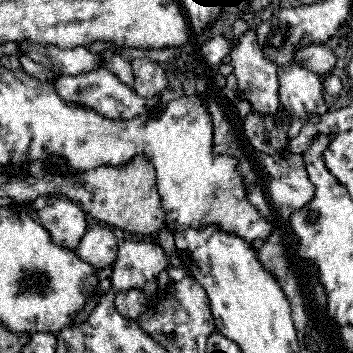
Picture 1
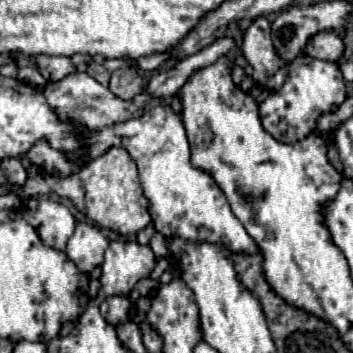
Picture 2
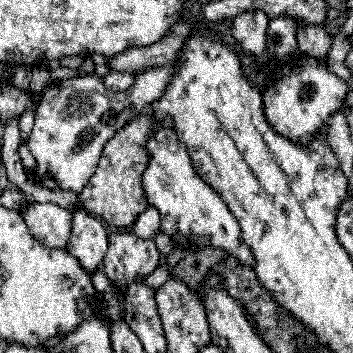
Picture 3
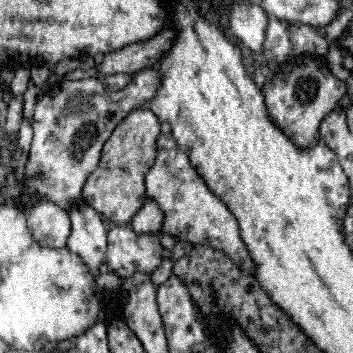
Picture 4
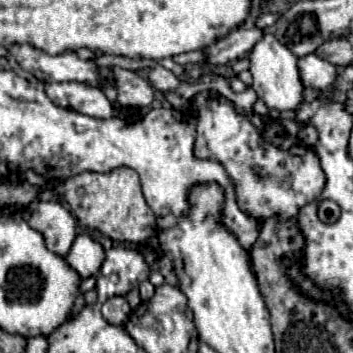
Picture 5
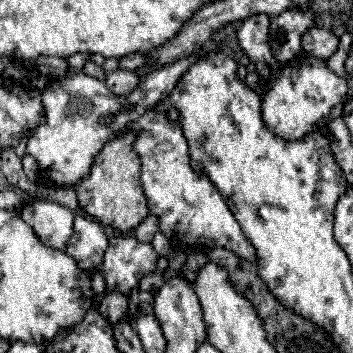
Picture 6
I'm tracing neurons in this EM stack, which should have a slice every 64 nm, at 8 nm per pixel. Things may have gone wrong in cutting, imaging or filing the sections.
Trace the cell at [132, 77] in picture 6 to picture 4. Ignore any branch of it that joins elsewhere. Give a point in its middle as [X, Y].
[115, 83]

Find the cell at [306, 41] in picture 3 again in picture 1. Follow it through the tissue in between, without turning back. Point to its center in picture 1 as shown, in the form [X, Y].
[321, 59]

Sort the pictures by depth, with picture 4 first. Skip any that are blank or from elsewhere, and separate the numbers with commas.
4, 3, 6, 2, 1, 5

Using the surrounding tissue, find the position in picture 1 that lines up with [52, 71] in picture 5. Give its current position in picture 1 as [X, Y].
[63, 64]

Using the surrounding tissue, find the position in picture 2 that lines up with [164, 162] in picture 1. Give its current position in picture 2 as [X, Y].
[145, 165]

